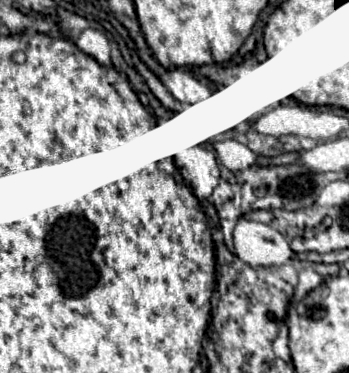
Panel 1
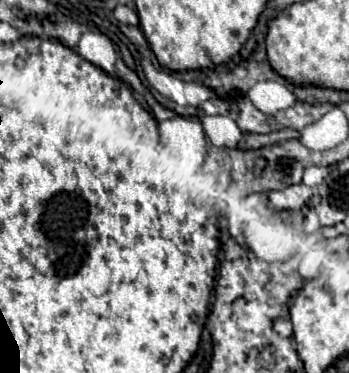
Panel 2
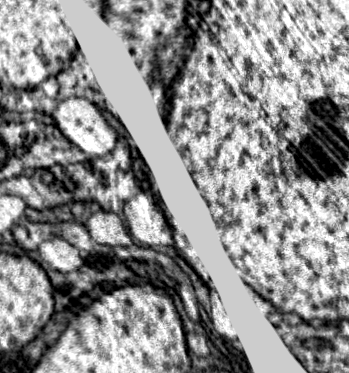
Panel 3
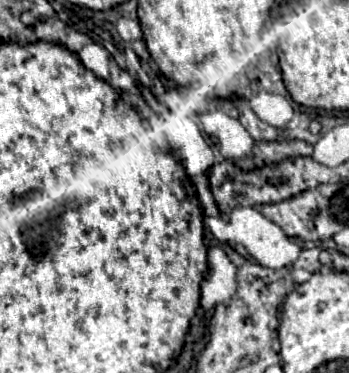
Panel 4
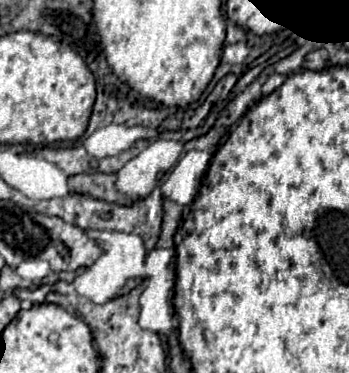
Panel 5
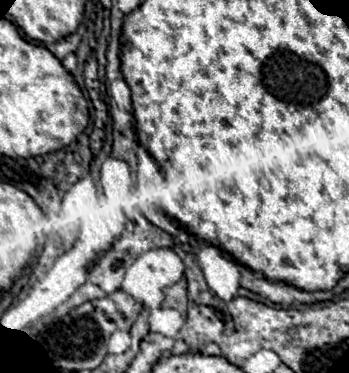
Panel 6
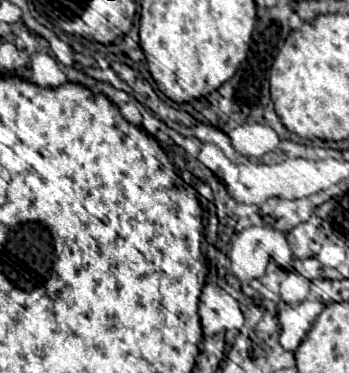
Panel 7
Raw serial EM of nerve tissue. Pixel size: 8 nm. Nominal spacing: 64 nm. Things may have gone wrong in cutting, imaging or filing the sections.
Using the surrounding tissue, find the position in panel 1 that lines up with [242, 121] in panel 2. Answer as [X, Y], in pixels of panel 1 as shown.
[256, 147]

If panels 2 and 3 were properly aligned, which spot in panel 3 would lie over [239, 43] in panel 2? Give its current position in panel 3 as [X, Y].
[87, 309]

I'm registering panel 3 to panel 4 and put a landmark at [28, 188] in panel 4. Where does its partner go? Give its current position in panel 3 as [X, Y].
[327, 178]

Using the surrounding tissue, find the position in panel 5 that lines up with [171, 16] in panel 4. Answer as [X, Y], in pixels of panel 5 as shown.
[193, 38]

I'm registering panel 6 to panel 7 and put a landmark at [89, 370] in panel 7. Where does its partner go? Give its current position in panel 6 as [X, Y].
[345, 194]

